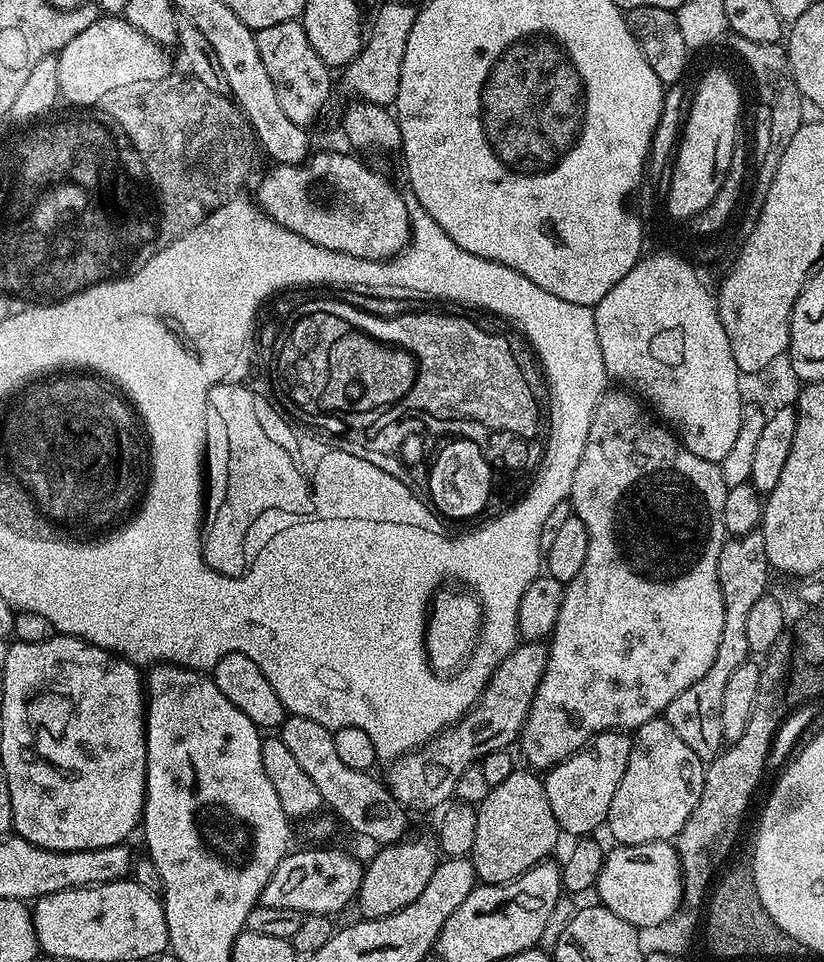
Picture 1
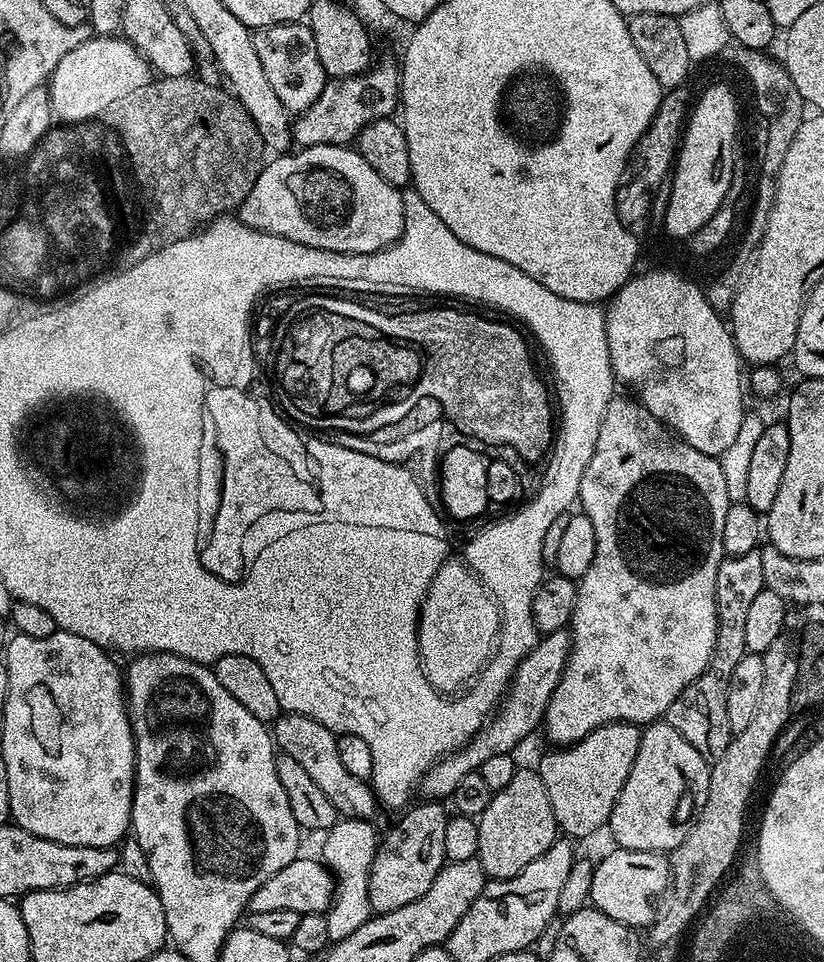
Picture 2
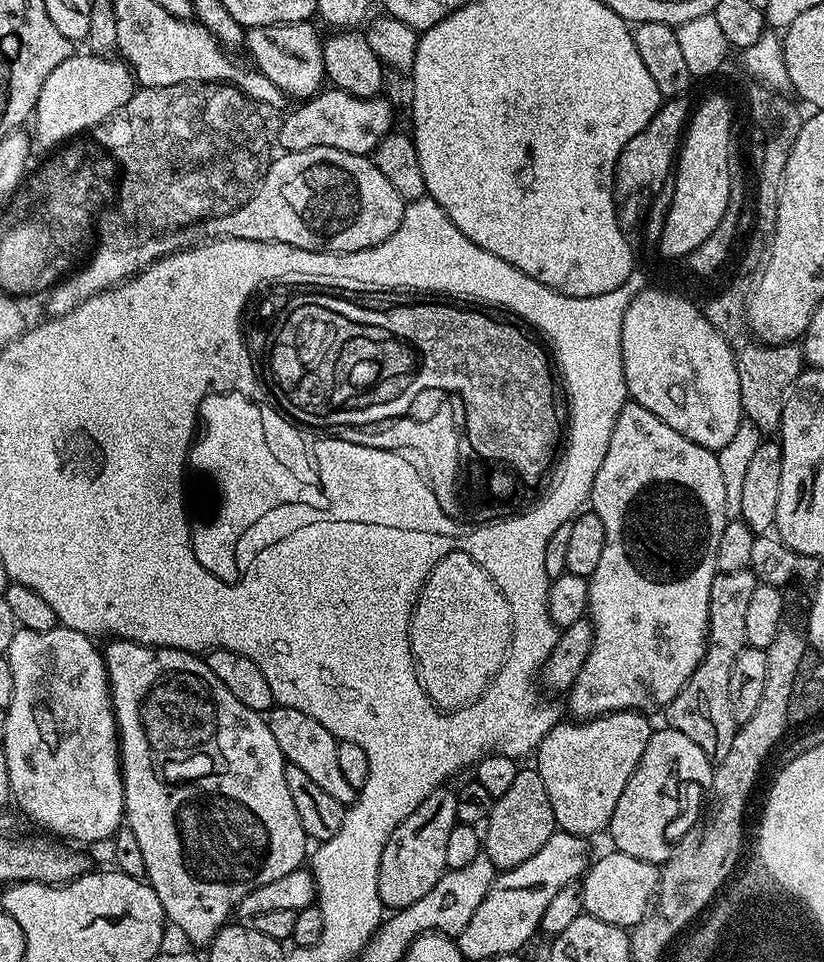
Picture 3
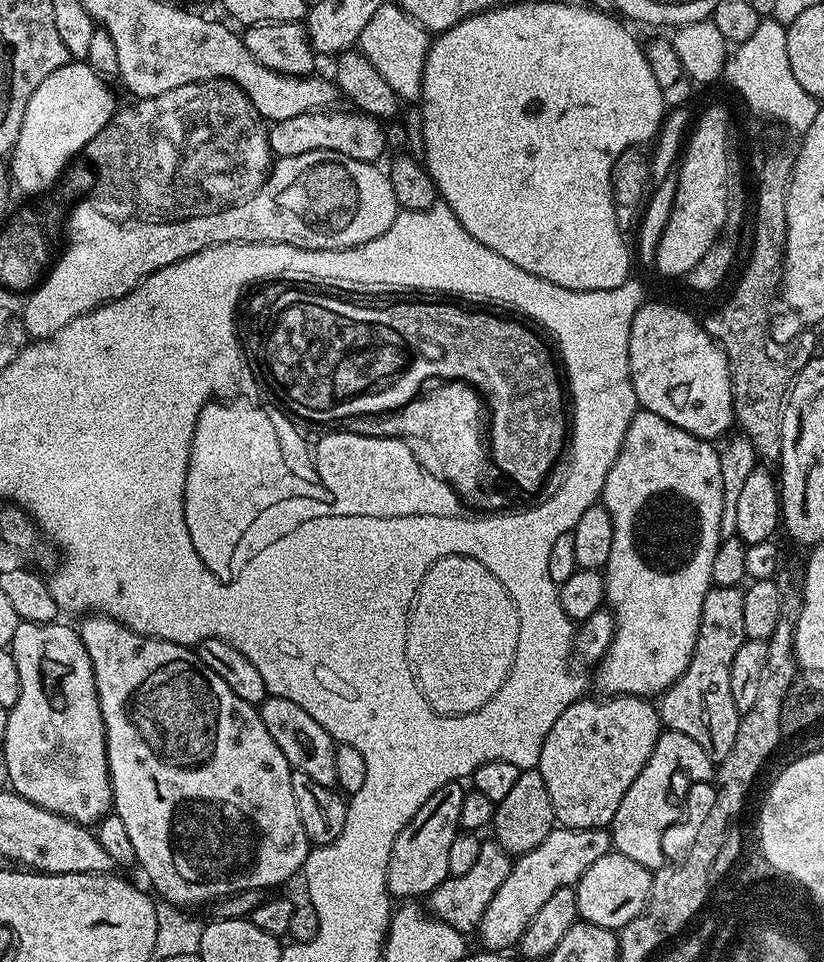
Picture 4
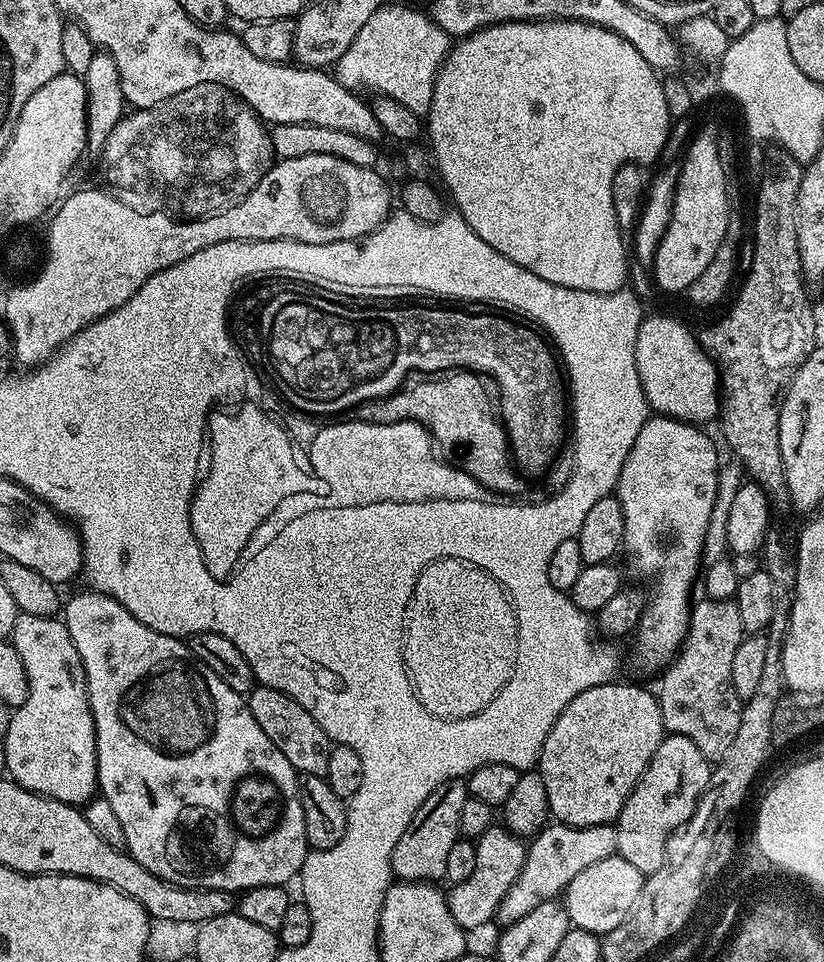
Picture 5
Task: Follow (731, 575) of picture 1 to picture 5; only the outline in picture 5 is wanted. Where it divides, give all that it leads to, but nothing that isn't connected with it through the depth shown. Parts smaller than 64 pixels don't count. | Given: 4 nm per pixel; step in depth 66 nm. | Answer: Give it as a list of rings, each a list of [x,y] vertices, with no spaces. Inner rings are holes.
[[[697,599],[688,613],[686,638],[671,662],[659,673],[660,689],[655,689],[654,695],[662,710],[665,733],[690,738],[690,742],[694,742],[694,746],[702,750],[702,754],[709,762],[719,762],[724,759],[724,755],[730,750],[730,742],[734,742],[734,737],[738,735],[738,722],[742,722],[742,702],[734,690],[734,681],[730,678],[730,673],[734,663],[734,653],[745,635],[735,599]]]

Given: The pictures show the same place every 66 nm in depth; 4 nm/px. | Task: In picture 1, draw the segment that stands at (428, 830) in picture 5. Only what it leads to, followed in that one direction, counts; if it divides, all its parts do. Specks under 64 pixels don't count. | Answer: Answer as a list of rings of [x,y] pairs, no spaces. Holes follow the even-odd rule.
[[[405,838],[397,844],[386,844],[379,849],[380,852],[372,861],[364,864],[364,877],[356,895],[355,903],[360,904],[359,915],[365,920],[386,918],[402,906],[410,906],[422,890],[426,890],[426,882],[434,875],[436,865],[442,859],[442,853],[431,839],[412,840]]]

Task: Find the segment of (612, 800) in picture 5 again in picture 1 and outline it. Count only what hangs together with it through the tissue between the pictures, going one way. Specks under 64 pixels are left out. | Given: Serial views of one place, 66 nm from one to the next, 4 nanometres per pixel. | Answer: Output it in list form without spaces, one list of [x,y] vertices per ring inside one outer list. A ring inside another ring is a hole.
[[[627,731],[599,732],[584,748],[579,748],[570,758],[547,769],[543,773],[546,798],[550,802],[550,810],[554,810],[554,818],[558,822],[561,833],[572,835],[572,838],[588,838],[595,828],[605,827],[610,814],[610,802],[614,799],[614,790],[618,790],[618,782],[622,782],[622,774],[626,774],[626,762],[630,762],[632,737]]]

